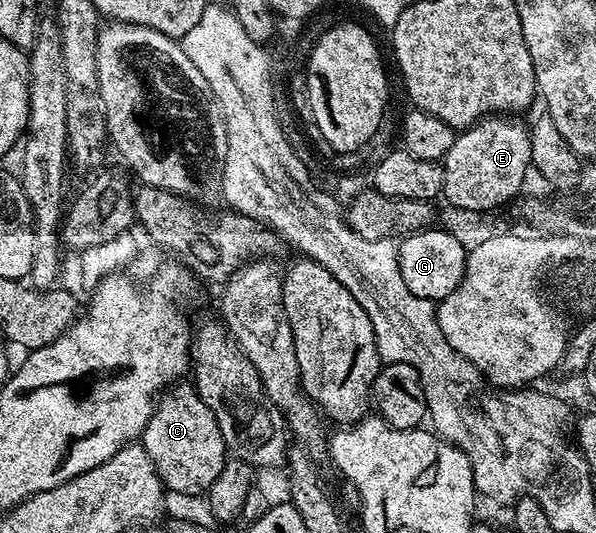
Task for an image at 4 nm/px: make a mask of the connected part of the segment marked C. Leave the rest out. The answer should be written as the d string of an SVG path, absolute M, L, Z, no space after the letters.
M180 381L167 388L159 396L155 411L149 417L149 425L143 430L141 440L147 456L153 461L155 471L159 474L164 488L168 492L176 491L179 495L199 495L202 496L211 486L213 481L217 481L217 473L226 465L229 452L225 441L221 437L221 429L205 401L195 392L194 386L190 382Z

